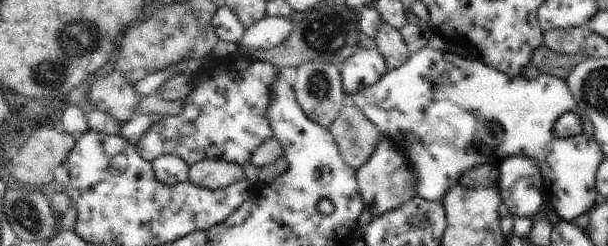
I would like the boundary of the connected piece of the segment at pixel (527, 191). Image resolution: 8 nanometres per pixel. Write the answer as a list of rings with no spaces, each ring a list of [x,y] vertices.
[[[508,157],[498,163],[498,173],[502,203],[514,219],[532,219],[548,203],[548,197],[544,195],[544,179],[540,179],[542,169],[536,159]]]

